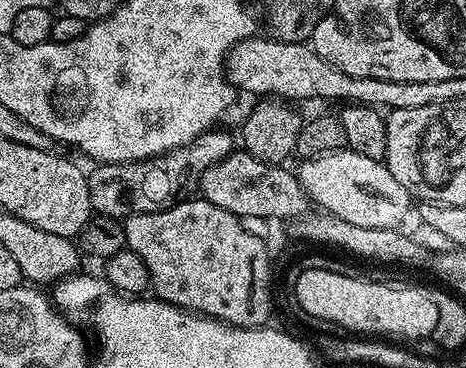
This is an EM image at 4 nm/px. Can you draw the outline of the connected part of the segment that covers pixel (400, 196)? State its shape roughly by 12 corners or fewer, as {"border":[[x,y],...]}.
{"border":[[303,160],[308,201],[353,226],[399,228],[411,193],[383,160]]}

